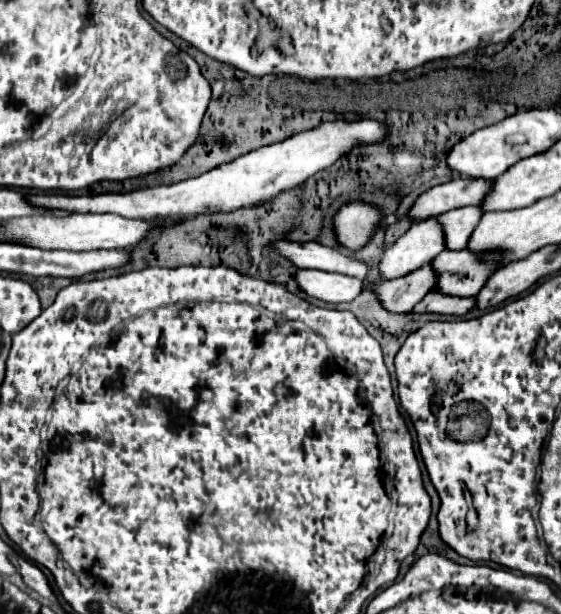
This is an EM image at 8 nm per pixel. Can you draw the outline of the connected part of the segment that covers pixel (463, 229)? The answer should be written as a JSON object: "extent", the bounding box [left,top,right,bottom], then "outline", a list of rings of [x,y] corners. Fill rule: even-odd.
{"extent":[440,204,482,250],"outline":[[[480,204],[476,206],[464,206],[464,208],[456,208],[450,210],[440,218],[440,224],[444,226],[444,234],[446,234],[446,246],[450,250],[464,250],[468,246],[468,238],[472,236],[476,224],[482,218],[482,208]]]}

